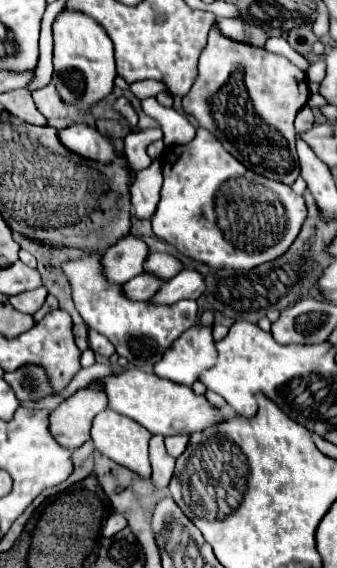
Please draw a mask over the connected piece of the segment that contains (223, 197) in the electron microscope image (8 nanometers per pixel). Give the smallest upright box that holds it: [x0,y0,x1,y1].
[152,127,306,269]

